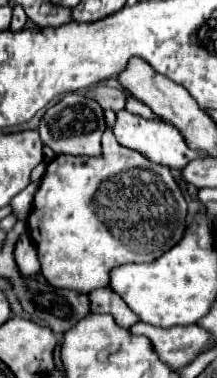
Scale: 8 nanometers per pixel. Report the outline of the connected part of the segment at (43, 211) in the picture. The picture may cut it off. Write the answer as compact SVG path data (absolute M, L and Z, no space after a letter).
M110 129L104 131L104 155L102 157L86 157L86 155L58 155L48 167L46 167L46 173L40 181L40 189L34 197L34 207L32 207L32 213L28 215L28 233L30 237L34 239L36 247L38 247L38 259L42 263L42 275L44 279L54 285L54 287L60 287L60 289L74 289L78 293L90 293L92 289L98 289L98 287L108 287L110 285L110 271L114 267L120 267L124 263L148 263L148 261L154 261L158 259L164 251L168 251L172 245L176 245L182 235L184 235L184 229L186 229L186 201L182 197L182 191L172 175L172 169L164 167L164 165L156 165L152 161L148 161L146 157L142 157L138 151L132 151L132 149L126 149L122 147L114 133Z

